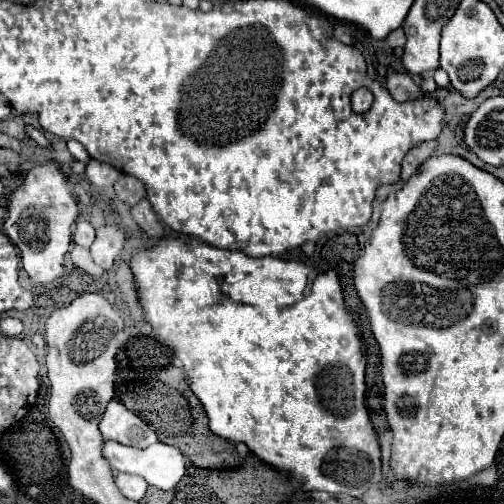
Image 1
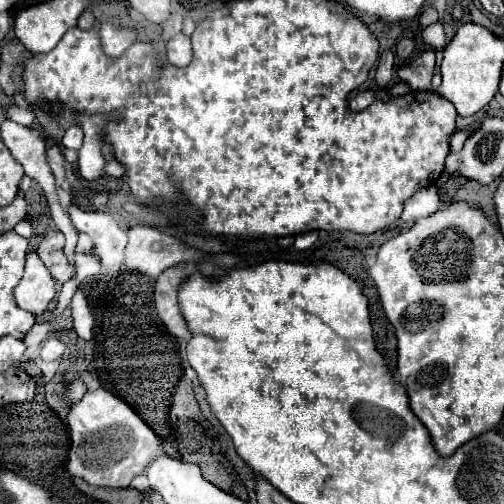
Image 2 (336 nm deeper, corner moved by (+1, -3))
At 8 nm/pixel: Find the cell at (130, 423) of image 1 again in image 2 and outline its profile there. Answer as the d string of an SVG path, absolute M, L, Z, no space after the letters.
M99 386L73 402L67 412L71 448L67 470L71 476L83 478L91 486L129 488L137 474L161 454L159 437L125 404L121 398Z

